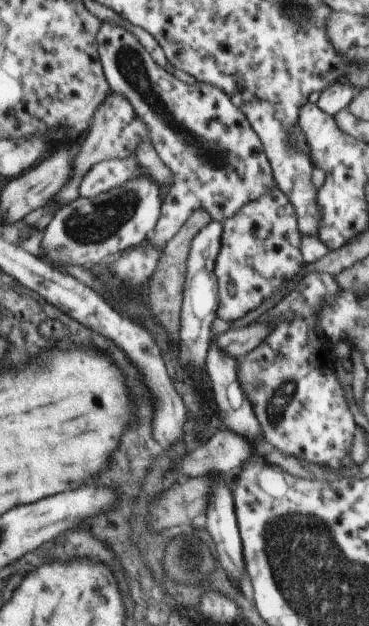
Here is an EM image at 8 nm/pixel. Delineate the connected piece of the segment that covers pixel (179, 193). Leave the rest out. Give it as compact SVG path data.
M100 19L96 38L97 53L100 55L106 82L116 94L122 94L132 104L133 111L148 128L149 142L154 152L172 174L161 205L161 214L154 224L154 229L146 236L146 242L162 249L194 210L206 210L212 222L222 223L233 217L248 202L254 202L262 197L262 194L270 192L270 188L275 184L273 170L261 140L254 134L249 122L246 122L245 114L230 102L229 96L220 87L197 81L192 86L186 85L182 78L178 78L178 74L171 74L170 69L160 68L150 58L149 53L140 47L138 40L122 26L114 26Z

